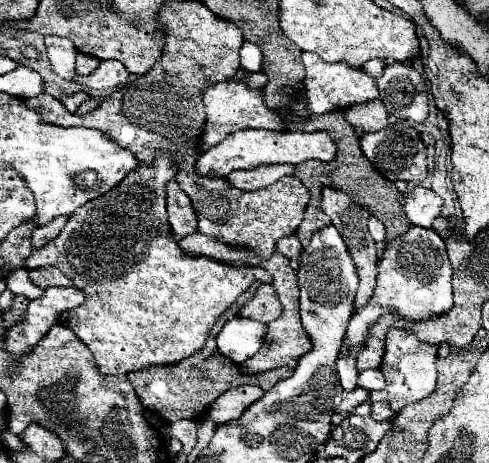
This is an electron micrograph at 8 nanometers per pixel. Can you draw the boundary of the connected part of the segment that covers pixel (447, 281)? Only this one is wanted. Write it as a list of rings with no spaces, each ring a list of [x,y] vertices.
[[[413,226],[397,238],[393,244],[389,244],[379,262],[377,262],[377,286],[369,300],[369,304],[353,314],[349,328],[345,332],[345,346],[347,354],[339,354],[337,358],[337,372],[343,390],[355,390],[359,380],[357,370],[357,354],[367,346],[369,330],[371,326],[383,316],[383,314],[399,314],[405,320],[421,322],[429,320],[433,316],[443,316],[453,308],[453,292],[451,292],[451,264],[447,258],[445,240],[431,228]]]

